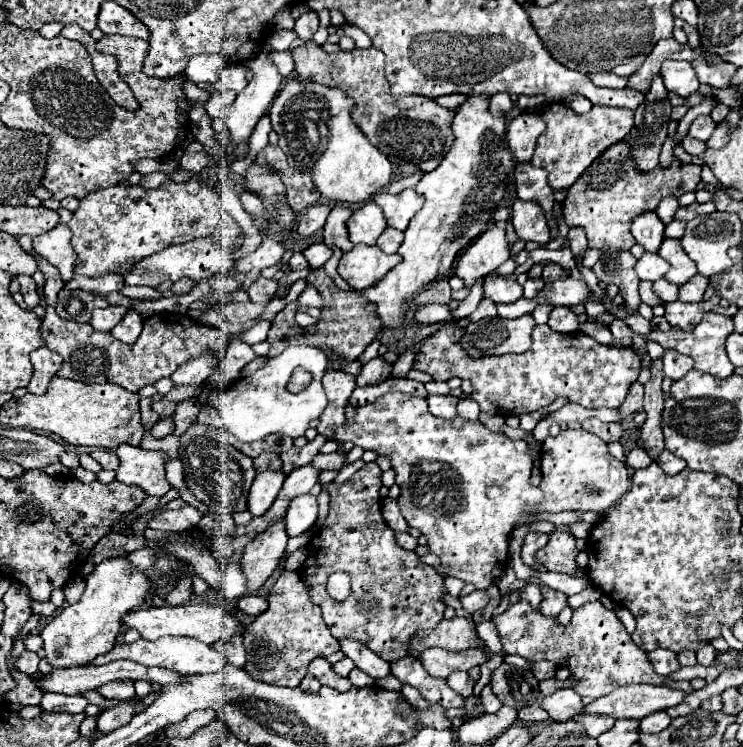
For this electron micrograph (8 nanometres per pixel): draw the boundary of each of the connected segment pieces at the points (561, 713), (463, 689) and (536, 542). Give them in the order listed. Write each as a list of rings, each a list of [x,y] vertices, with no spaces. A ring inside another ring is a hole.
[[[562,688],[544,698],[544,710],[550,714],[552,720],[560,722],[560,720],[570,720],[570,718],[582,714],[584,704],[576,690]]]
[[[452,672],[452,674],[446,678],[446,682],[448,682],[448,686],[450,686],[454,692],[458,692],[458,694],[464,696],[464,698],[472,694],[474,682],[470,680],[468,672]]]
[[[528,532],[525,536],[520,554],[522,556],[522,562],[526,566],[530,566],[530,568],[536,566],[536,552],[547,544],[549,536],[549,534],[540,534],[540,532]]]

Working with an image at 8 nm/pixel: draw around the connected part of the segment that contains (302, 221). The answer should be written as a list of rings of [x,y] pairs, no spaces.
[[[318,202],[314,204],[312,208],[308,208],[308,212],[302,212],[298,216],[298,232],[302,236],[312,236],[314,232],[322,230],[326,218],[328,218],[328,212],[330,212],[330,206],[324,204],[324,202]]]

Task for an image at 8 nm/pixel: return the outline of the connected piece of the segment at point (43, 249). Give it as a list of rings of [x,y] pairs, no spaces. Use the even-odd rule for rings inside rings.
[[[58,224],[52,230],[34,238],[34,250],[60,270],[60,276],[68,282],[74,276],[76,252],[70,246],[72,230],[68,224]]]

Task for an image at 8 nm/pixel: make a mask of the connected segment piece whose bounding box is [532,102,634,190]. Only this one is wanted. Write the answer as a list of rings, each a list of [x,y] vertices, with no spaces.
[[[564,102],[550,104],[544,112],[546,132],[538,138],[532,164],[548,170],[548,184],[554,190],[564,190],[572,186],[578,176],[598,158],[608,146],[622,140],[630,128],[634,112],[628,108],[610,108],[610,106],[592,106],[586,114],[576,114]]]

